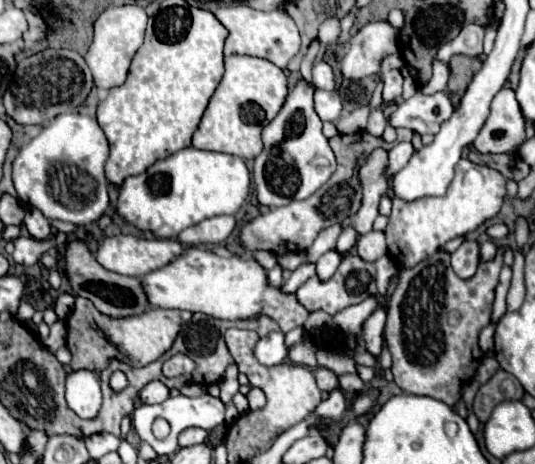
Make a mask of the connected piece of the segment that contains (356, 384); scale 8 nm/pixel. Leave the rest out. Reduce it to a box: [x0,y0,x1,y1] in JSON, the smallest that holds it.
[338,373,364,393]

